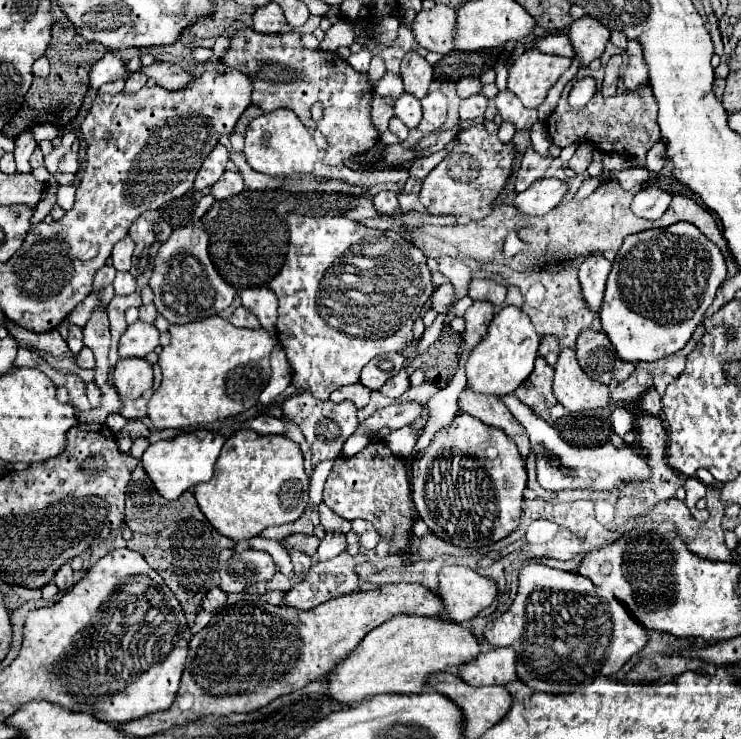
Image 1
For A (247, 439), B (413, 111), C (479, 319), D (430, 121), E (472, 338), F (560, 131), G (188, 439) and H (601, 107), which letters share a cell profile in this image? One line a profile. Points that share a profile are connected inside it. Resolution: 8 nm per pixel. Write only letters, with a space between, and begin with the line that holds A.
A
B
C E
D
F H
G

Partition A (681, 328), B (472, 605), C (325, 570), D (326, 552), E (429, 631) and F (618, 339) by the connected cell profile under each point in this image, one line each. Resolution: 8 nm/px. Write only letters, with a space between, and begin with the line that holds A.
A F
B
C
D
E

